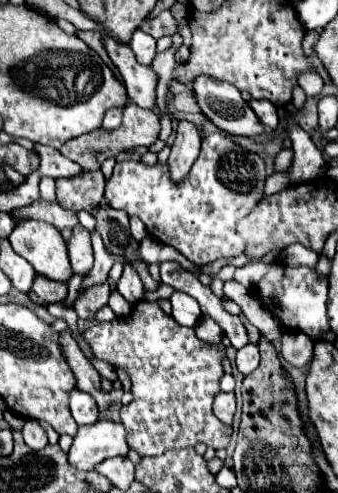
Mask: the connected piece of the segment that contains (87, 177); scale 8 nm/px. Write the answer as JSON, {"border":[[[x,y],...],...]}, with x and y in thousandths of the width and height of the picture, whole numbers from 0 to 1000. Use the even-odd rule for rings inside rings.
{"border":[[[299,345],[287,349],[240,349],[216,361],[169,365],[169,410],[192,426],[251,426],[275,430],[305,406],[311,357]]]}

